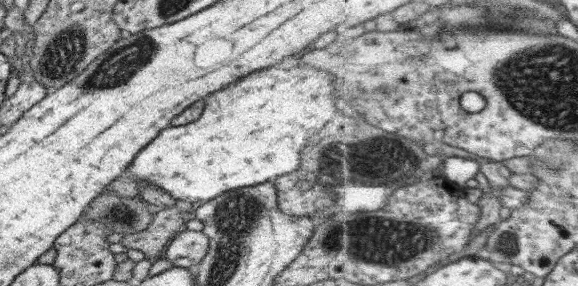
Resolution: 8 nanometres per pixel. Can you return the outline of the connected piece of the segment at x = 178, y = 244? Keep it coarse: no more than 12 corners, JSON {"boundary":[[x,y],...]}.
{"boundary":[[202,231],[176,233],[162,253],[173,267],[195,267],[207,253]]}

